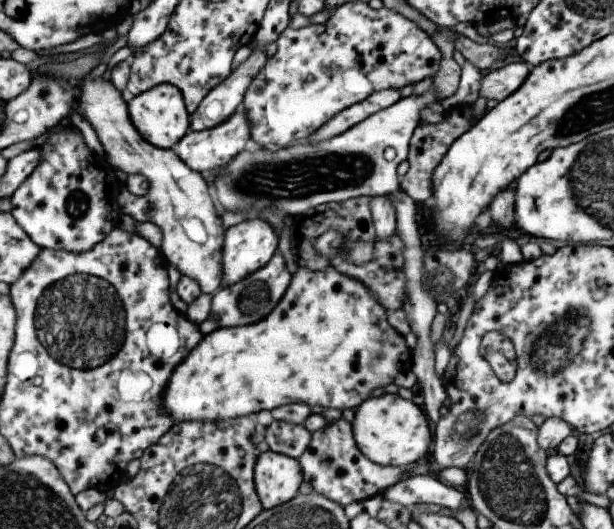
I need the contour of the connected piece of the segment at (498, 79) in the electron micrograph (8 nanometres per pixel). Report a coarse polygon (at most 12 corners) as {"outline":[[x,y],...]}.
{"outline":[[516,61],[490,70],[480,97],[501,102],[522,87],[531,68]]}

